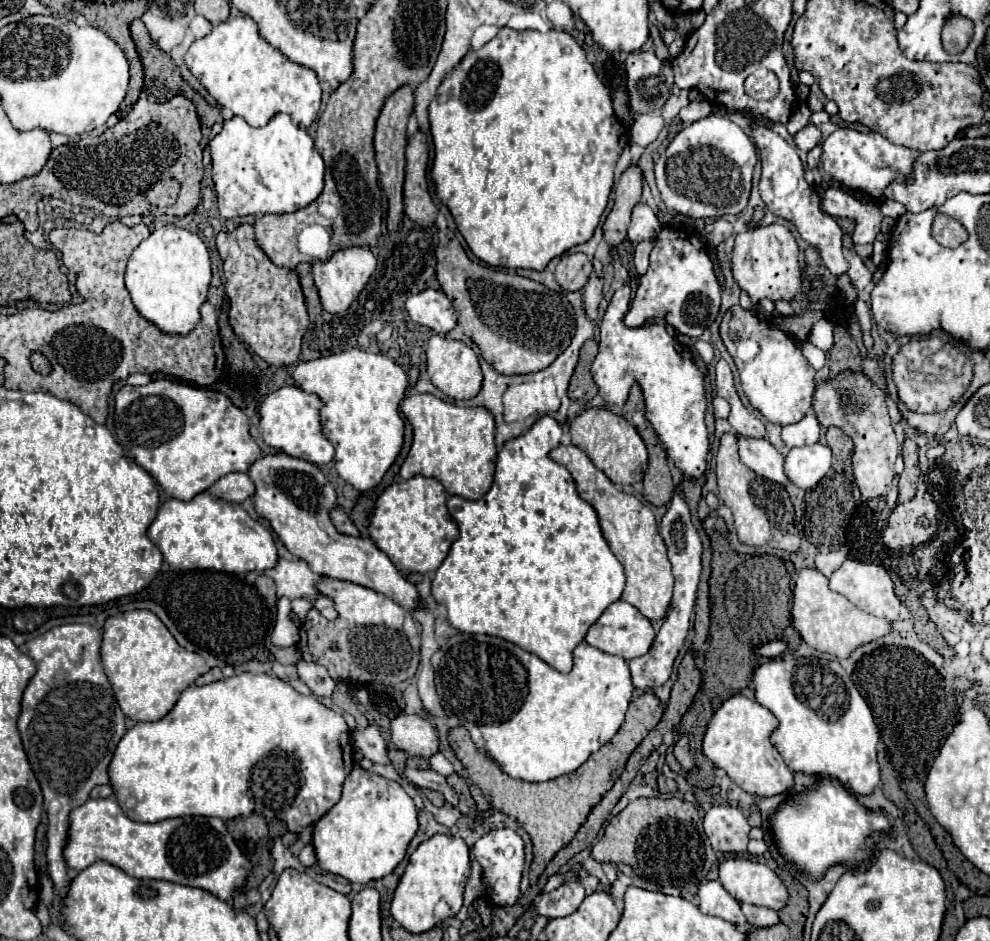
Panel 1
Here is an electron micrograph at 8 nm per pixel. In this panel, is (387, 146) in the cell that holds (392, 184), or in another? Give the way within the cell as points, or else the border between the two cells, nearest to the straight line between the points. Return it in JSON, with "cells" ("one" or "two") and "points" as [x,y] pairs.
{"cells":"one","points":[[393,165]]}

